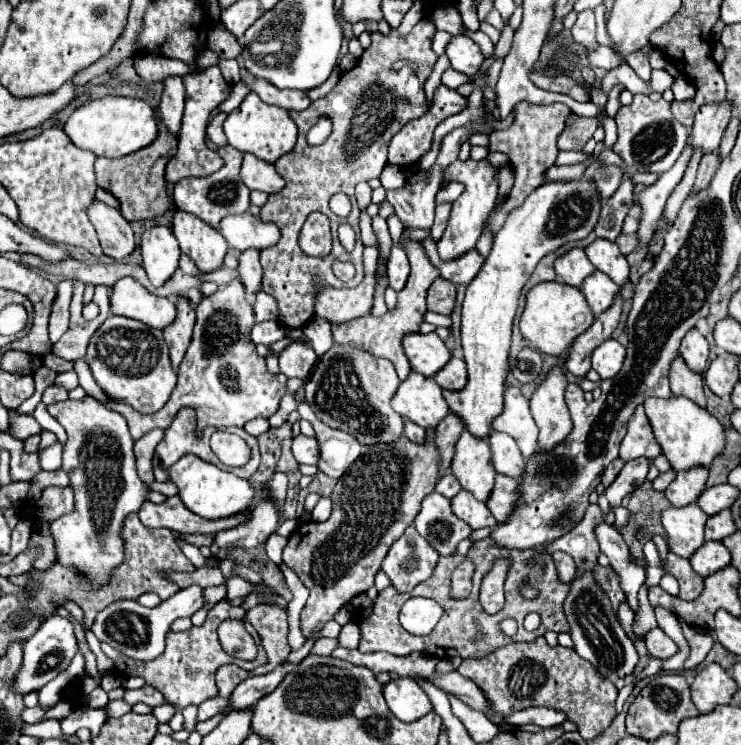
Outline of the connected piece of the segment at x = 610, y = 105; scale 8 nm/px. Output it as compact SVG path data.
M615 85L615 87L611 89L611 93L609 93L609 101L607 101L607 115L609 115L611 119L615 119L617 111L621 109L621 103L619 103L619 95L621 95L621 91L623 91L623 89L625 89L623 85Z

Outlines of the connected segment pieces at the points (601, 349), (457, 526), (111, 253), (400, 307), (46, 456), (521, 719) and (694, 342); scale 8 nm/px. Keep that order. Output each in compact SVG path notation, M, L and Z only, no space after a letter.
M607 339L593 351L591 361L593 369L601 375L601 379L613 379L623 367L623 359L625 359L625 347L615 339Z
M435 491L423 499L423 507L415 519L415 529L439 551L441 557L453 555L459 541L471 535L471 527L453 515L451 501Z
M93 201L87 213L107 257L121 261L135 251L133 229L117 209L107 207L101 201Z
M407 239L405 241L405 253L407 253L409 263L411 263L411 275L407 279L405 289L399 293L397 307L393 311L387 311L381 317L363 315L363 317L351 319L349 323L331 323L331 333L333 333L333 343L335 345L351 345L351 347L369 351L369 353L373 353L377 357L389 359L395 365L395 371L397 371L397 375L399 375L401 381L405 381L407 375L411 373L411 363L407 361L405 351L403 351L403 345L401 345L403 343L403 337L409 335L409 333L417 333L419 331L419 325L423 323L423 317L427 313L427 301L425 301L427 289L441 275L439 269L427 257L425 247L423 247L423 241Z
M55 443L55 445L38 452L40 465L43 470L55 471L61 468L62 447L61 443Z
M529 707L525 711L517 711L511 713L505 723L515 725L515 727L523 727L523 725L537 725L537 727L555 727L565 723L565 715L561 715L561 711L557 709L547 709L547 707Z
M691 329L681 343L681 357L687 363L687 367L695 373L703 373L707 367L707 357L709 357L709 345L707 339L699 335L697 329Z

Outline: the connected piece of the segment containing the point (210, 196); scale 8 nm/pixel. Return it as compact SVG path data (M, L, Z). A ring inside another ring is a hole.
M225 145L225 167L221 171L217 171L215 175L209 175L205 179L187 177L187 179L181 179L175 183L173 199L175 199L177 207L199 217L201 221L205 221L213 229L219 227L219 223L225 215L245 213L249 209L249 189L245 187L245 183L241 183L241 177L239 177L241 159L243 159L241 151L237 151L231 145Z

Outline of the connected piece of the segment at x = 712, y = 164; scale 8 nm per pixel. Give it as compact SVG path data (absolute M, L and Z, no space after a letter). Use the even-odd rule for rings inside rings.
M711 151L711 153L703 155L703 159L699 163L699 171L697 171L697 179L695 179L693 191L701 191L701 189L705 189L711 183L719 163L721 163L721 157L717 155L717 151Z

